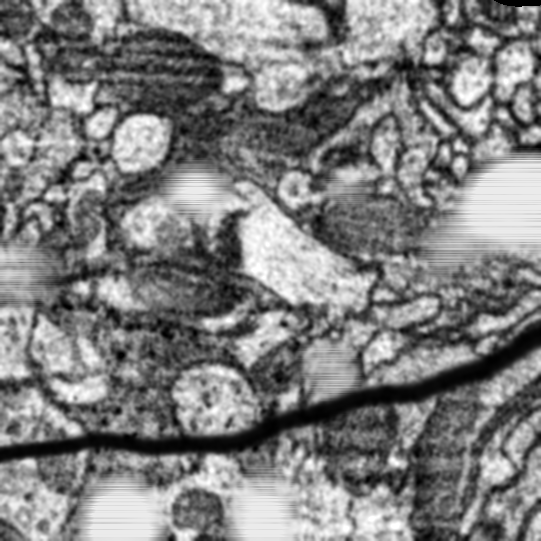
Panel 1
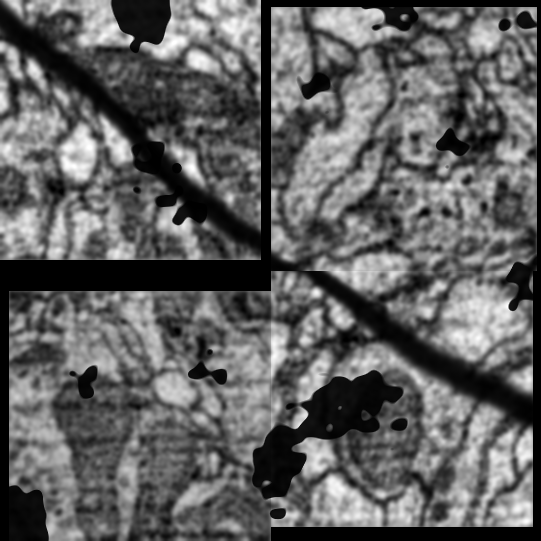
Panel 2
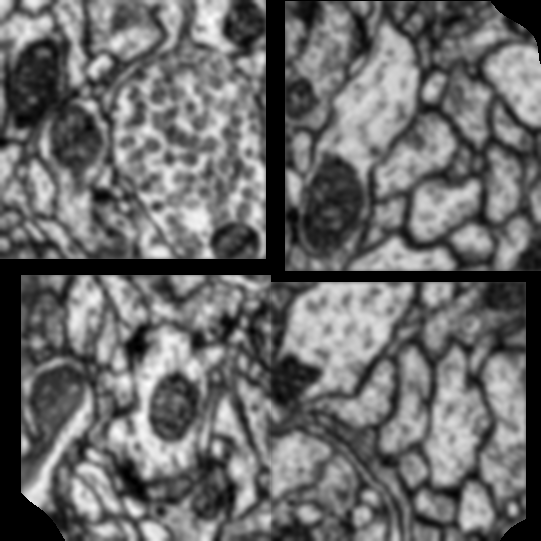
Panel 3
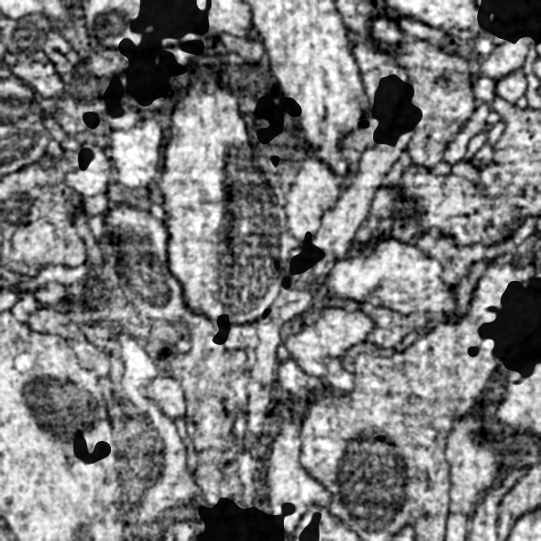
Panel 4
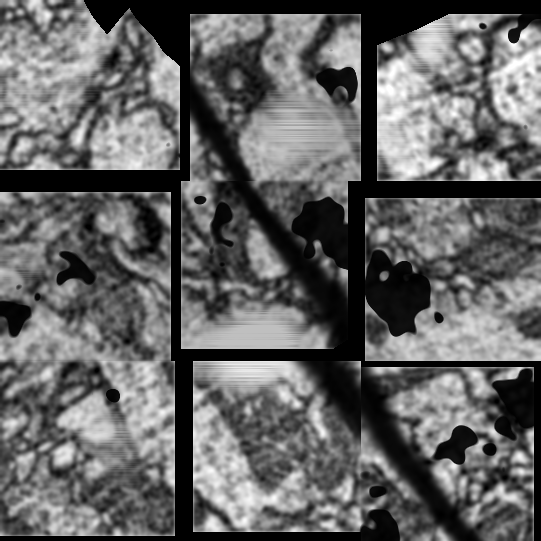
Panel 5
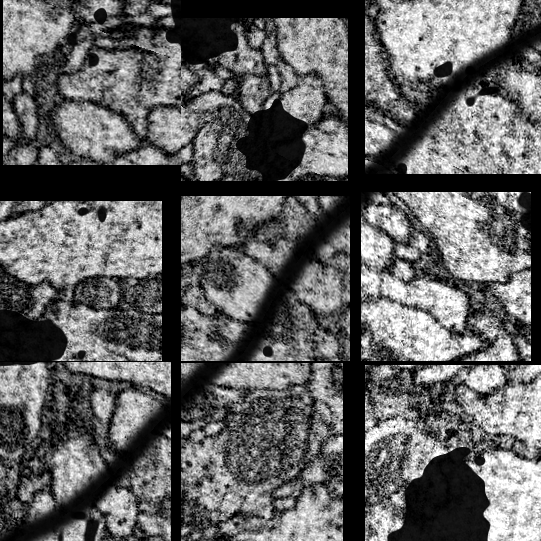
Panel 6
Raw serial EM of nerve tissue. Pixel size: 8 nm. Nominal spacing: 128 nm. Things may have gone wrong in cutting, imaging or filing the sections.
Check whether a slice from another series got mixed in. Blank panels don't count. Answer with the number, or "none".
3

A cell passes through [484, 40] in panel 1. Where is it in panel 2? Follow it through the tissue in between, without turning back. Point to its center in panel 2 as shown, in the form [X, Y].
[442, 22]

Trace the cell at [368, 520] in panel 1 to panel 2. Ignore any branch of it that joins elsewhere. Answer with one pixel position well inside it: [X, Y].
[403, 516]

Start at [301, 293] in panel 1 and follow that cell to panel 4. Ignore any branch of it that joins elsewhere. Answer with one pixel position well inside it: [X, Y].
[395, 276]

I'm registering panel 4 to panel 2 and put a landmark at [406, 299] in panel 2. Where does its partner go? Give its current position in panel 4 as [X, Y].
[417, 300]

